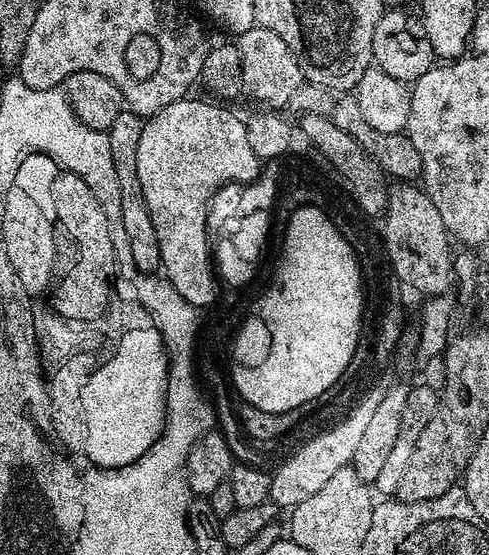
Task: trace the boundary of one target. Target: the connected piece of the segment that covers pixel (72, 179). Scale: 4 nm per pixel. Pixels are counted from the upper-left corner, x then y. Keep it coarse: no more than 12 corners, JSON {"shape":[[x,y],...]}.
{"shape":[[63,170],[51,186],[79,266],[56,284],[61,314],[103,304],[116,256],[87,182]]}

